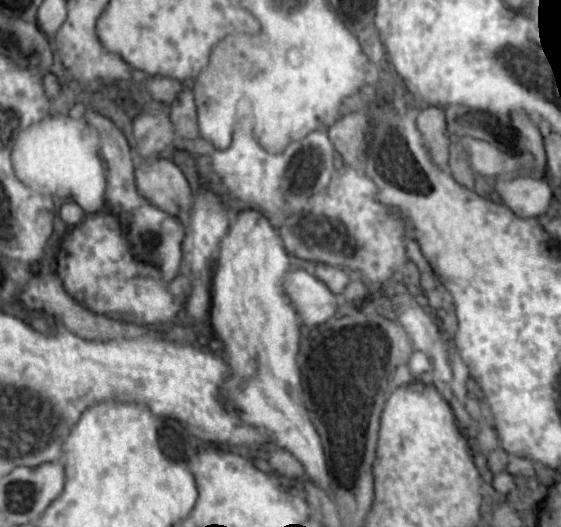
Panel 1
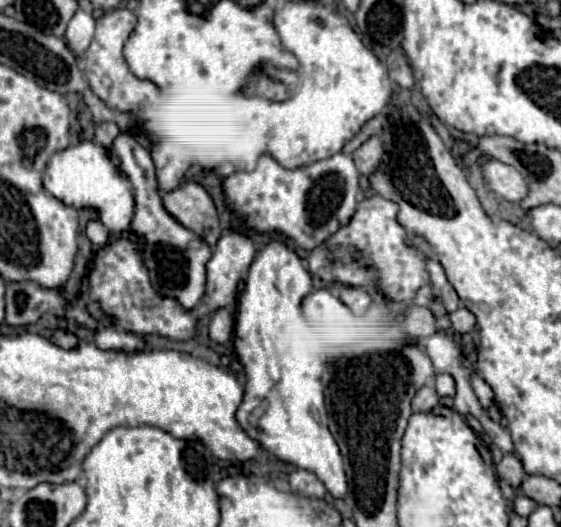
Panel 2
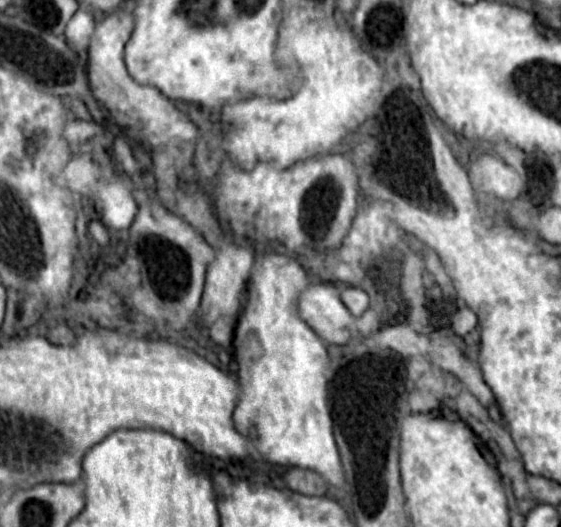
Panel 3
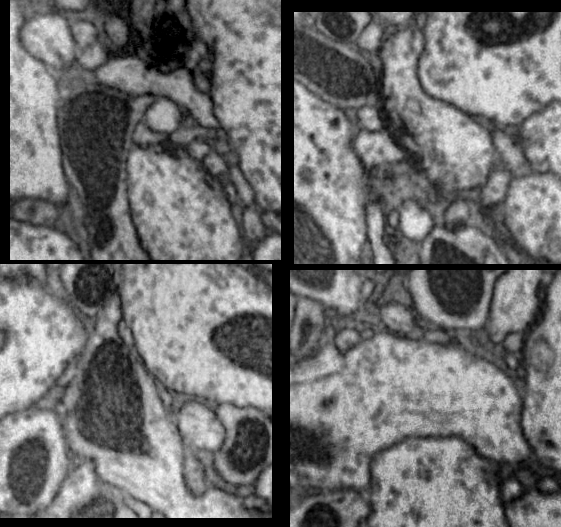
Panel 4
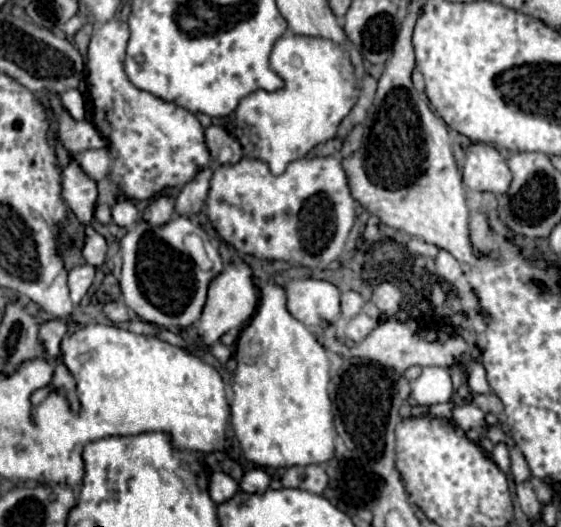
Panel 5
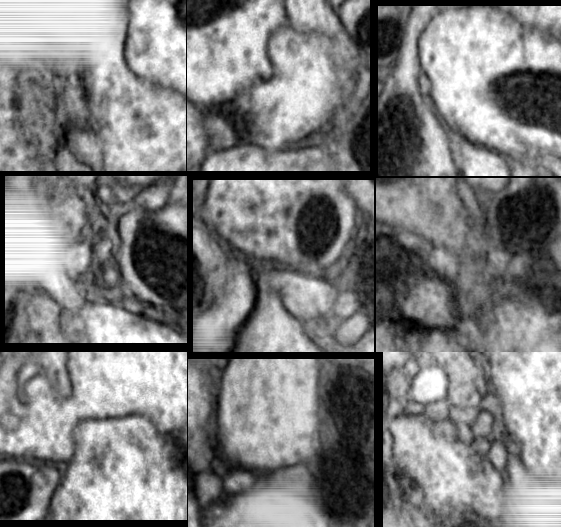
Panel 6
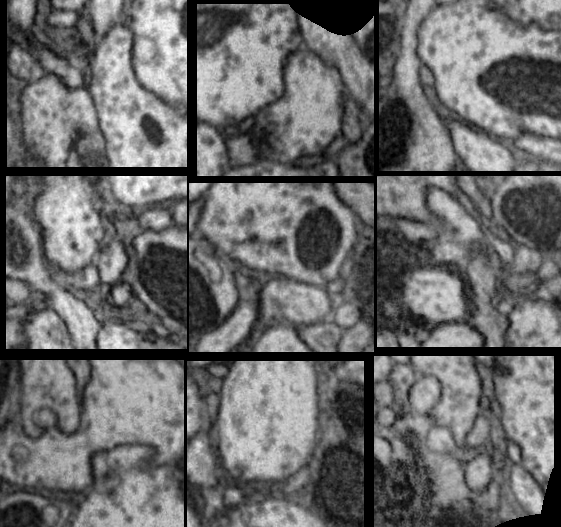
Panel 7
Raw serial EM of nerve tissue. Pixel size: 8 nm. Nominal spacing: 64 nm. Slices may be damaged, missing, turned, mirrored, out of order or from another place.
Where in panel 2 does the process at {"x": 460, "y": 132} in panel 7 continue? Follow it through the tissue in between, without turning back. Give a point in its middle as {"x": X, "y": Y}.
{"x": 504, "y": 180}

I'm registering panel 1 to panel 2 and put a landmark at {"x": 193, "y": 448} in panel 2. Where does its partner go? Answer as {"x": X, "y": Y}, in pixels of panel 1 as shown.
{"x": 171, "y": 428}

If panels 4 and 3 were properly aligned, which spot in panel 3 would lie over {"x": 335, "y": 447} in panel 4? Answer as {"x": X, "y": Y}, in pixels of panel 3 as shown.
{"x": 46, "y": 441}

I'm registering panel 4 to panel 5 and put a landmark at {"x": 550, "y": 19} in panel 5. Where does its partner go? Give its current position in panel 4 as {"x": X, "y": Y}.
{"x": 261, "y": 273}

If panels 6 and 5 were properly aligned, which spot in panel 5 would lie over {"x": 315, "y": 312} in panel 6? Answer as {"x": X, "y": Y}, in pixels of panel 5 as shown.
{"x": 317, "y": 314}

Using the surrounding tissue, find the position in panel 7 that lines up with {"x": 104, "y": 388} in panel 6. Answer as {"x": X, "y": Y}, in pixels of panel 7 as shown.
{"x": 113, "y": 418}

